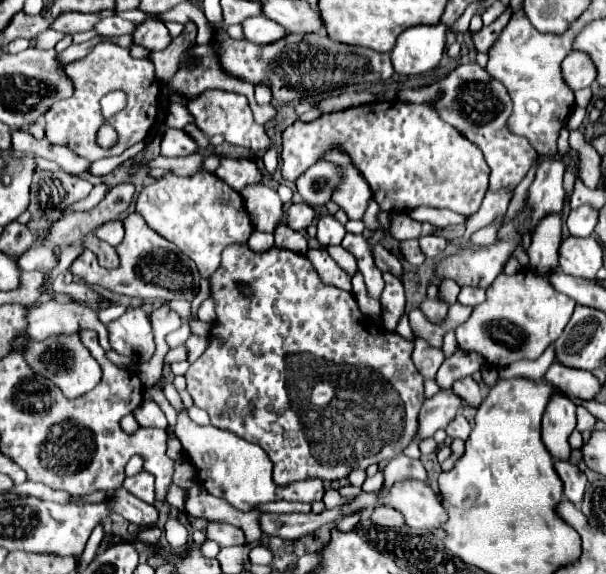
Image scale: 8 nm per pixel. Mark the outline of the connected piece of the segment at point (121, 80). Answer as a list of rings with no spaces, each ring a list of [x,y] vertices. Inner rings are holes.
[[[102,39],[100,43],[94,45],[92,53],[72,61],[62,67],[64,75],[74,83],[74,95],[70,99],[54,103],[50,111],[46,111],[46,137],[50,143],[60,143],[72,147],[78,155],[84,159],[96,161],[102,157],[112,157],[112,155],[122,155],[128,147],[134,143],[140,143],[148,137],[150,127],[154,125],[152,117],[158,113],[158,79],[154,73],[154,63],[150,59],[134,59],[128,49]],[[112,89],[122,89],[128,93],[128,105],[116,113],[110,123],[114,129],[118,129],[118,143],[112,149],[102,149],[96,143],[96,131],[104,123],[102,111],[100,111],[100,99]]]

